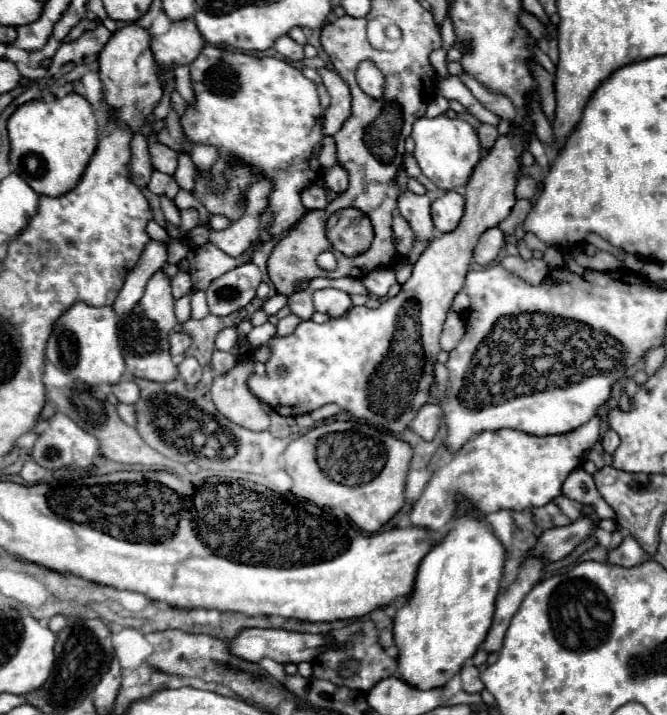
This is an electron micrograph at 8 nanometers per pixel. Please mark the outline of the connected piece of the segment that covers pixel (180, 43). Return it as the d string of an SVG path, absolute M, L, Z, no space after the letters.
M192 19L174 21L168 33L152 39L152 51L160 67L168 67L172 63L190 65L202 47L204 39Z

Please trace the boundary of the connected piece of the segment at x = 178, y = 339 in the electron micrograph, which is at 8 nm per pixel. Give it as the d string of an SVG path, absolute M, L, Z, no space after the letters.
M174 331L170 333L170 353L172 355L184 355L186 349L190 347L192 343L192 337L184 331Z

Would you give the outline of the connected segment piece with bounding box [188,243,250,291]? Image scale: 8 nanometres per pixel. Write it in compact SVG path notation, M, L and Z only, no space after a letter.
M206 243L200 247L190 247L188 261L190 261L190 275L192 275L192 291L206 291L208 285L224 275L226 271L234 269L240 263L248 261L250 251L246 251L240 257L230 257L224 251L220 251L216 245Z

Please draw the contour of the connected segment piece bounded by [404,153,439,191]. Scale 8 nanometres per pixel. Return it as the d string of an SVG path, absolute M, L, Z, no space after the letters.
M411 153L405 155L404 166L408 176L418 179L418 181L420 181L425 186L427 191L439 190L436 185L434 185L434 183L432 183L423 175L415 158Z

